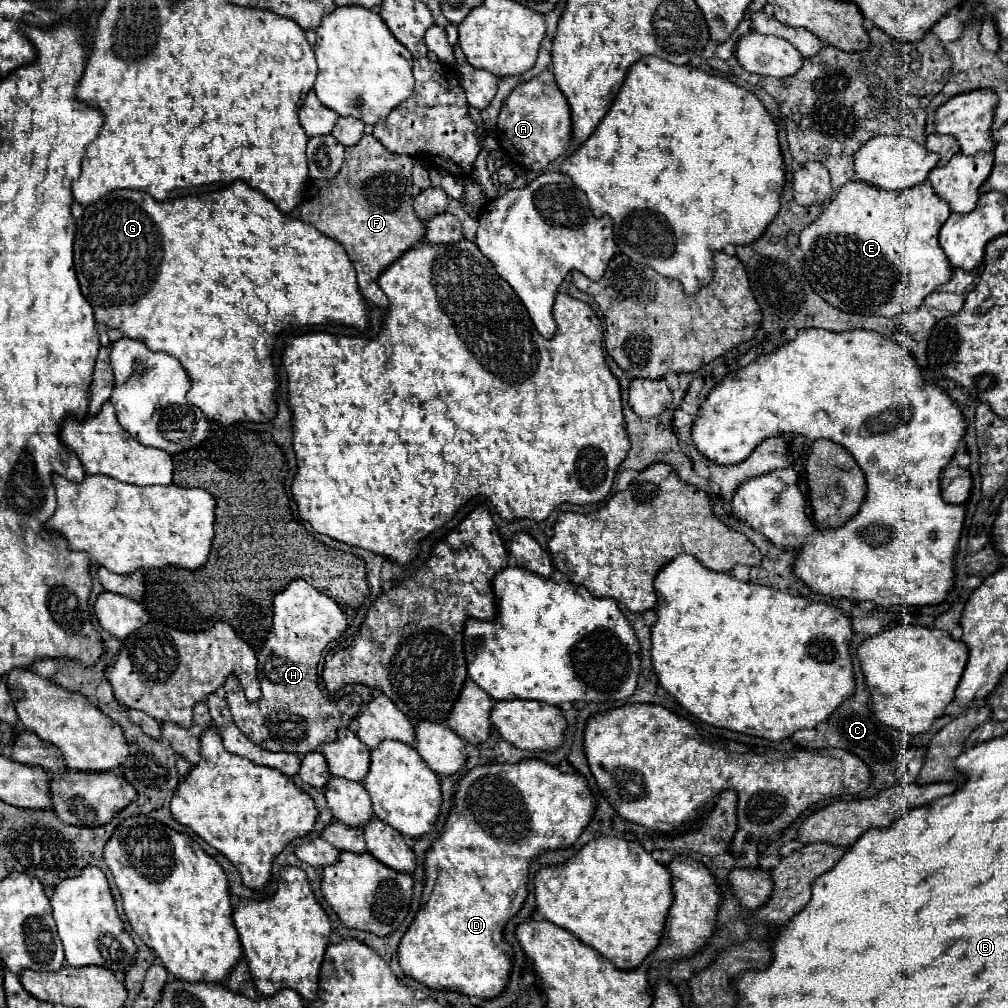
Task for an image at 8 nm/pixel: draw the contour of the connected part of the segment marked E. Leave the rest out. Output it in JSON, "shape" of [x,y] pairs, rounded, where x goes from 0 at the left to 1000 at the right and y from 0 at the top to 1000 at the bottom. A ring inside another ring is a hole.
{"shape":[[[841,180],[831,191],[829,195],[817,205],[813,207],[813,213],[810,215],[810,219],[806,219],[804,223],[800,223],[794,231],[794,247],[798,251],[798,273],[802,277],[802,281],[806,283],[808,289],[813,291],[813,295],[817,299],[821,299],[825,305],[829,307],[835,307],[835,309],[841,309],[841,311],[853,311],[853,313],[875,313],[875,314],[887,314],[887,313],[893,313],[897,309],[903,309],[903,307],[909,307],[915,303],[917,295],[927,289],[929,285],[933,285],[935,281],[938,281],[942,275],[944,275],[944,265],[937,253],[937,249],[933,247],[931,243],[931,229],[933,225],[937,223],[937,219],[940,217],[942,213],[942,205],[938,201],[935,201],[929,193],[927,193],[927,188],[921,180],[905,186],[905,188],[895,188],[895,189],[879,189],[879,188],[871,188],[867,184],[861,184],[861,182],[855,182],[855,180]],[[883,269],[889,269],[887,277],[885,275],[879,275]]]}

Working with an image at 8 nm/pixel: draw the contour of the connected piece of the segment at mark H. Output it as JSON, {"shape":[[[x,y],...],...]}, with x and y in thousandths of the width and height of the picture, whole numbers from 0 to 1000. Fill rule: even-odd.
{"shape":[[[292,574],[272,590],[272,618],[256,650],[256,676],[260,691],[246,695],[234,672],[222,678],[226,701],[236,723],[254,739],[266,745],[306,747],[315,745],[317,737],[333,733],[333,723],[345,717],[357,705],[357,695],[325,693],[315,678],[315,658],[325,640],[345,622],[339,602],[317,588],[302,574]]]}

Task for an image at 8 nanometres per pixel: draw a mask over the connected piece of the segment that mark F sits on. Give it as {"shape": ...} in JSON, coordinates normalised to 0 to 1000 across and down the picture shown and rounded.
{"shape":[[[359,134],[357,142],[353,146],[343,146],[341,164],[335,170],[333,176],[323,180],[310,180],[304,197],[296,205],[296,213],[302,221],[312,223],[317,231],[325,233],[327,237],[333,237],[341,249],[345,251],[353,273],[355,273],[355,285],[357,291],[369,299],[371,303],[385,307],[385,297],[375,285],[375,273],[391,259],[395,257],[403,247],[407,247],[411,241],[421,237],[421,219],[411,211],[409,207],[409,164],[411,156],[405,154],[393,154],[379,146],[377,140],[373,140],[369,134]]]}

